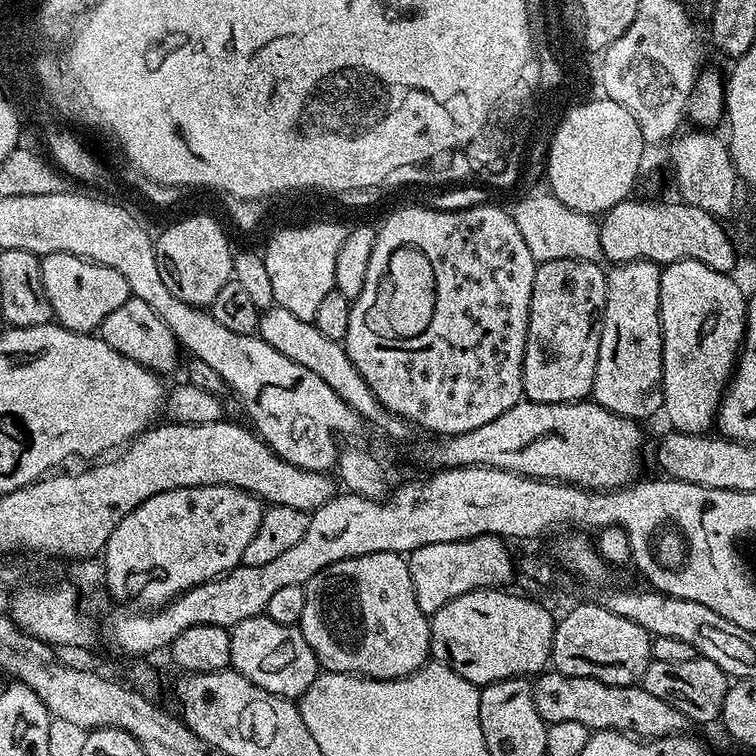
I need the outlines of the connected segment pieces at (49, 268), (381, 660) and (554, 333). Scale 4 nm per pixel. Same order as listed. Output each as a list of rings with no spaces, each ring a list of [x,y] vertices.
[[[59,252],[43,257],[40,262],[40,282],[55,323],[75,332],[95,333],[106,314],[118,310],[122,302],[130,299],[126,278],[122,278],[118,270],[110,270],[74,254]]]
[[[399,552],[366,554],[326,566],[304,585],[306,606],[298,625],[325,672],[350,672],[372,680],[397,680],[429,663],[432,643],[430,617],[418,607],[407,559]]]
[[[580,260],[546,261],[537,267],[524,343],[522,386],[527,399],[569,404],[591,397],[608,301],[608,277],[600,267],[597,262]]]

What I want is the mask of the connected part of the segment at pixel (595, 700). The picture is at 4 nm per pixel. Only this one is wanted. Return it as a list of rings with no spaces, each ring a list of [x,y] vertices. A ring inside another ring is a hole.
[[[545,670],[531,681],[534,708],[545,724],[582,722],[590,730],[626,732],[637,738],[657,740],[659,736],[674,736],[689,731],[690,721],[674,706],[654,698],[642,686],[614,686],[598,682],[598,678],[574,678],[555,670]]]

